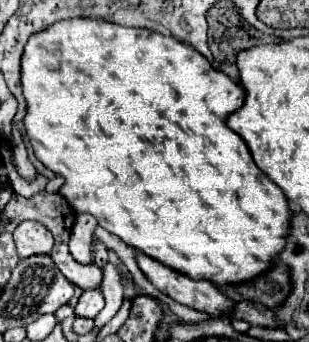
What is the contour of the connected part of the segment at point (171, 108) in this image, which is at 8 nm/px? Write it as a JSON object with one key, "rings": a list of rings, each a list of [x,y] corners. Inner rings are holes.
{"rings":[[[72,18],[56,22],[48,30],[34,34],[28,40],[22,58],[22,88],[24,98],[28,102],[28,114],[24,118],[24,126],[30,144],[34,148],[36,158],[48,170],[66,178],[66,184],[60,188],[60,194],[68,200],[68,204],[76,212],[92,214],[104,230],[118,236],[128,246],[144,252],[146,256],[162,262],[164,266],[188,278],[208,280],[216,286],[242,284],[258,278],[260,274],[266,274],[274,266],[274,260],[280,256],[280,252],[286,248],[292,216],[288,200],[284,192],[274,182],[270,182],[270,178],[262,170],[258,170],[244,140],[226,126],[226,118],[244,104],[246,94],[240,84],[232,82],[224,72],[214,70],[210,62],[196,50],[160,32],[124,28],[112,22],[98,22],[90,18]]]}

